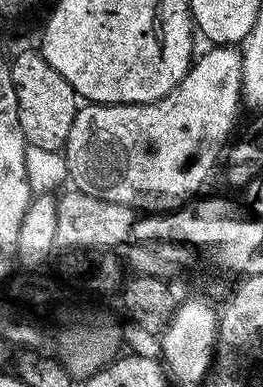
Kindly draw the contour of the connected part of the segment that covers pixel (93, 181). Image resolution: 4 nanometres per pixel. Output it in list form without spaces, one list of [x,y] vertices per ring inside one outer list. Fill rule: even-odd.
[[[211,47],[204,57],[196,56],[185,79],[160,101],[144,105],[84,104],[76,108],[73,127],[69,127],[65,156],[70,184],[93,199],[121,203],[148,214],[180,209],[199,193],[215,164],[220,164],[242,105],[242,52],[235,47]]]

